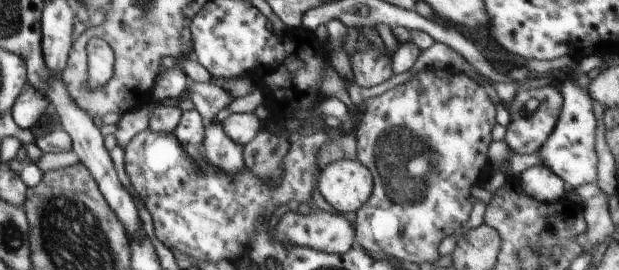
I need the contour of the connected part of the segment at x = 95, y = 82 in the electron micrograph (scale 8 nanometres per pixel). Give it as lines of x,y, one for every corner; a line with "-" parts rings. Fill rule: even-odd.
92,38
87,50
88,89
102,89
113,74
115,55
113,49
102,38

